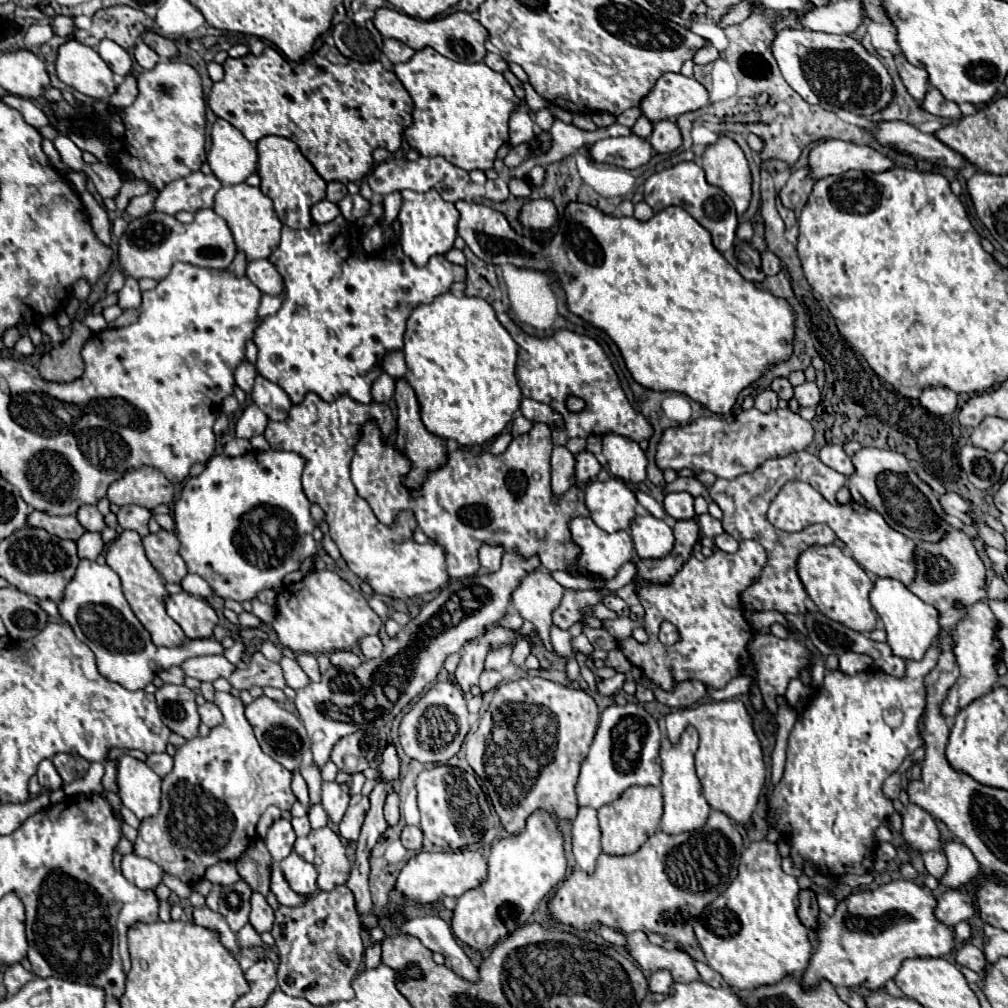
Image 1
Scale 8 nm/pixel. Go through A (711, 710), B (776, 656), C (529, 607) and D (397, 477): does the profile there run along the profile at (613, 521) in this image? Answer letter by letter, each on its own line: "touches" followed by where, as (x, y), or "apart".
A: apart
B: apart
C: apart
D: touches (584, 502)

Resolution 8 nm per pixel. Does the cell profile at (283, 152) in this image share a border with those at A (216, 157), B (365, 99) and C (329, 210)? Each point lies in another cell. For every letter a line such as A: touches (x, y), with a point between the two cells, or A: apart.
A: touches (257, 157)
B: touches (299, 150)
C: touches (312, 206)

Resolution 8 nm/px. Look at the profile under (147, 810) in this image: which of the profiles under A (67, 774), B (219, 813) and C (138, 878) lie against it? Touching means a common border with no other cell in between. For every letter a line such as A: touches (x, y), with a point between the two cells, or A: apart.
A: apart
B: touches (160, 802)
C: apart

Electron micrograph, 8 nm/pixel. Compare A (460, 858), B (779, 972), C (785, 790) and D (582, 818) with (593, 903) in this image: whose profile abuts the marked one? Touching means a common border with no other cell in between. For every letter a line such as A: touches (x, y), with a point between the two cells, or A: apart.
A: apart
B: touches (716, 898)
C: apart
D: touches (594, 866)

